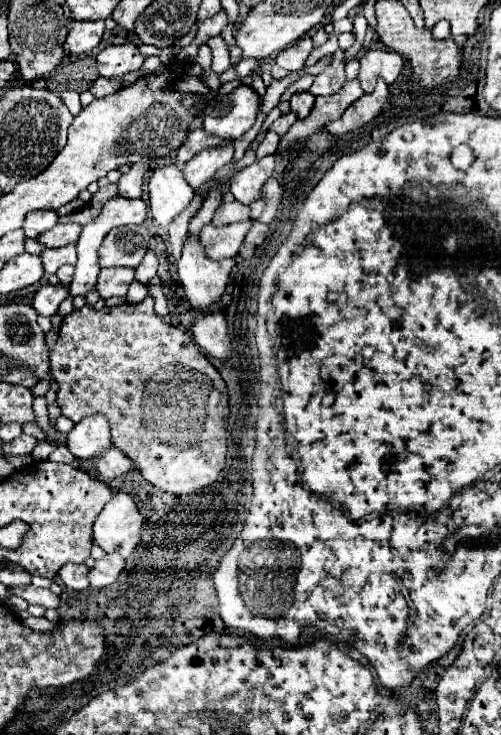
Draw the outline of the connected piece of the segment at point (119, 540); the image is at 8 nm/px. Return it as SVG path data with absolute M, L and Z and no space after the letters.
M116 492L94 522L94 542L108 554L116 552L122 558L128 558L136 550L136 546L140 544L142 528L144 528L144 522L142 522L136 502L126 492Z

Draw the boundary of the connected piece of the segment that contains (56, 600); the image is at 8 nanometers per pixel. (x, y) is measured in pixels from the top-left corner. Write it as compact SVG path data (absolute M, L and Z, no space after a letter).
M32 584L26 586L24 590L18 588L18 590L10 590L12 594L24 598L28 604L40 604L44 608L58 608L60 606L60 596L56 596L52 590L46 590L46 588L34 588Z

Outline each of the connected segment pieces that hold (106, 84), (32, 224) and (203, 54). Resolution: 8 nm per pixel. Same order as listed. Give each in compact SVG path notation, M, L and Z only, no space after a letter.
M138 70L138 72L128 72L128 74L120 76L120 78L102 78L102 76L100 76L100 78L96 78L96 80L90 84L88 90L92 92L94 98L106 98L106 96L118 92L120 88L136 82L140 76L144 76L144 72L140 72L140 70Z
M36 210L32 214L28 214L28 218L24 220L24 232L28 238L38 238L40 234L48 232L54 224L58 224L58 212L54 210Z
M207 44L200 46L195 61L202 67L200 78L203 80L206 76L206 71L211 68L212 52Z

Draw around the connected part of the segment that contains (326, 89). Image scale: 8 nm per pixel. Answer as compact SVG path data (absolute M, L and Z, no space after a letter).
M338 48L332 56L334 56L334 62L328 66L328 70L324 70L322 74L318 74L315 77L315 81L309 89L315 96L332 95L336 90L340 90L342 84L346 82L346 76L344 76L344 62L342 62L344 50Z

